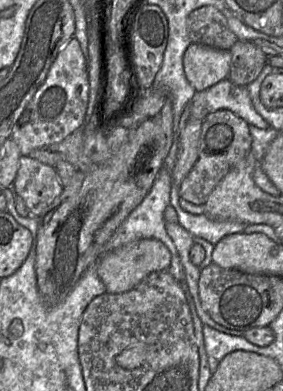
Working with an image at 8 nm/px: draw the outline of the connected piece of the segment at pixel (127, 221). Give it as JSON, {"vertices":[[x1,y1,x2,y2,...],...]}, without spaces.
{"vertices":[[176,138,173,139,172,146,167,155,165,166,161,167,158,175,144,199,129,213,129,215,122,221,122,223,114,231,110,239,102,247,102,256,108,254,113,250,140,239,157,239,161,241,171,253,171,263,168,271,174,276,176,280,182,278,183,287,186,288,185,274,181,264,180,257,173,240,166,231,166,221,164,218,164,211,170,202,170,194,172,188,172,171,176,163,178,153,178,145]]}

